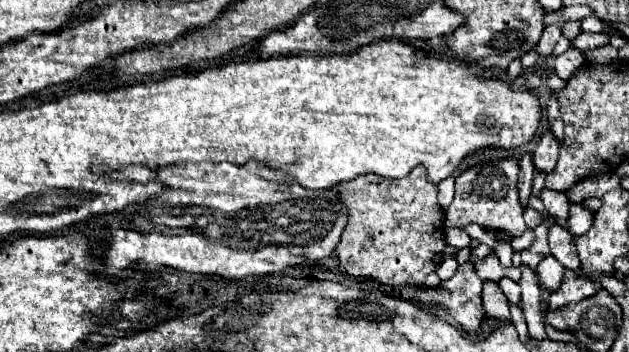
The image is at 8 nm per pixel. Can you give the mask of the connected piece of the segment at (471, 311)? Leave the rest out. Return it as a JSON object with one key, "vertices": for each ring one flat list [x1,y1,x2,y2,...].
{"vertices":[[461,264,453,278,439,282,431,290,421,290,417,296,413,296,413,302,425,306,435,304,443,308,469,336,473,336,487,318,481,302,481,286,483,282,473,266]]}

